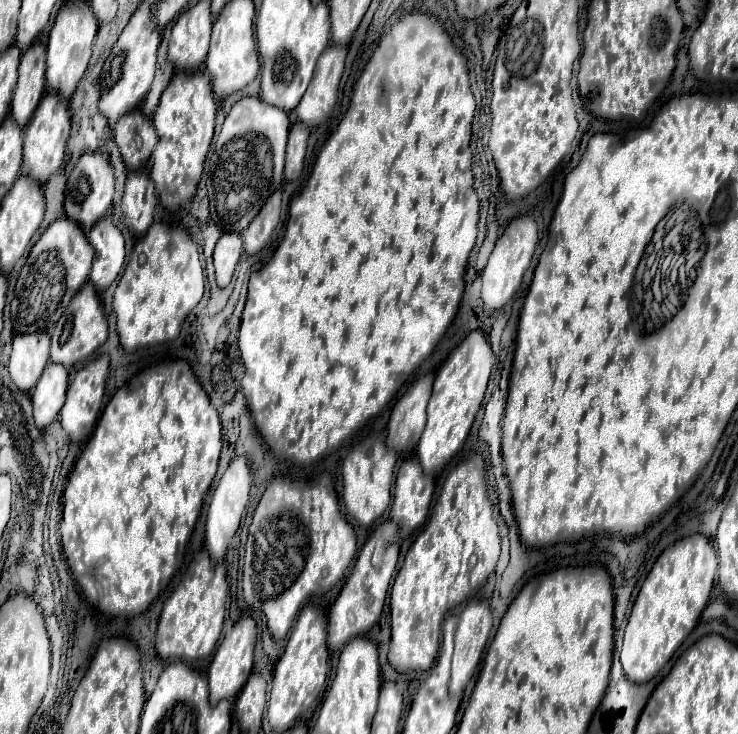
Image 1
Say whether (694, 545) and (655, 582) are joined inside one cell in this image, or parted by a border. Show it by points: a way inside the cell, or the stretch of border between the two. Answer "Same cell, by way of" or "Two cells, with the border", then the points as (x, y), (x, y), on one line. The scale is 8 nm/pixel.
Same cell, by way of (670, 580), (659, 575)

